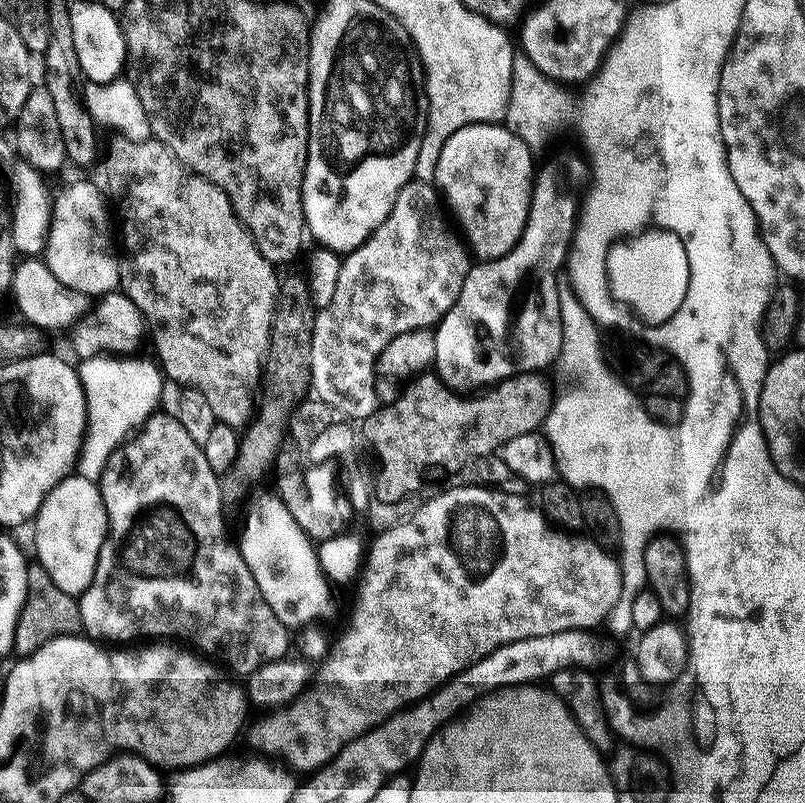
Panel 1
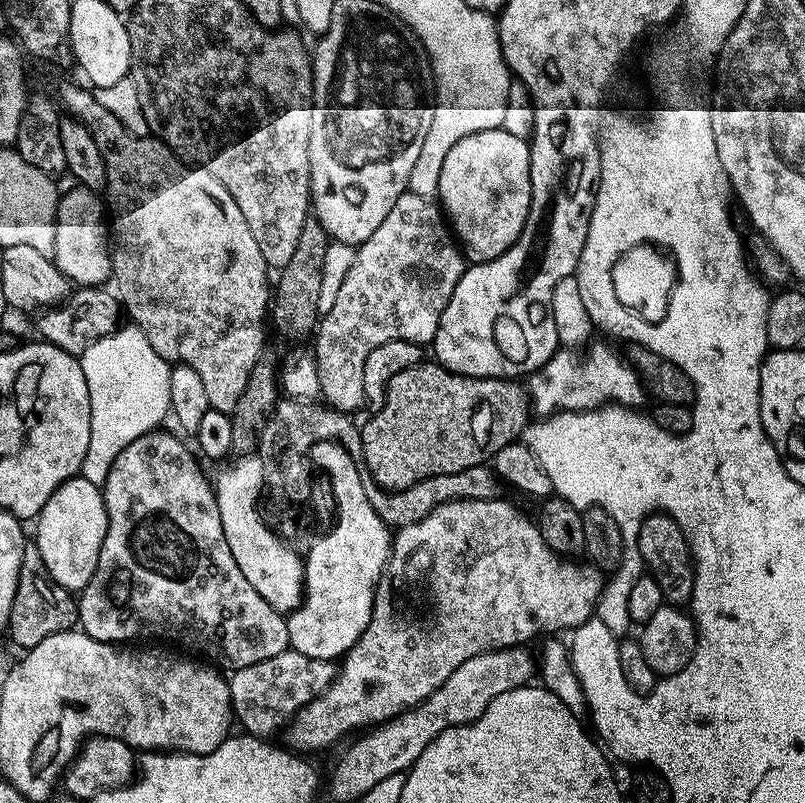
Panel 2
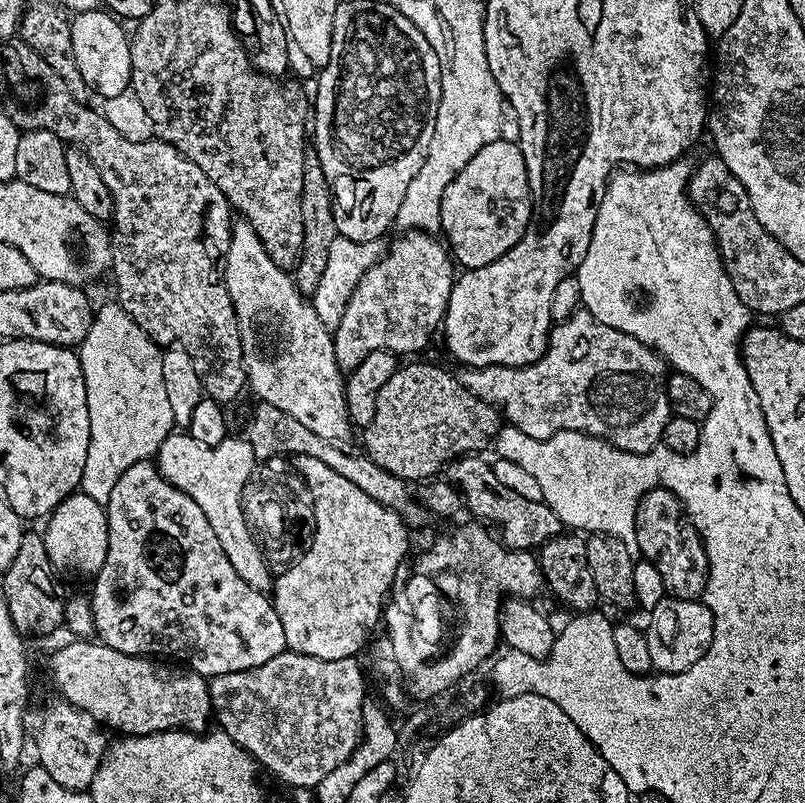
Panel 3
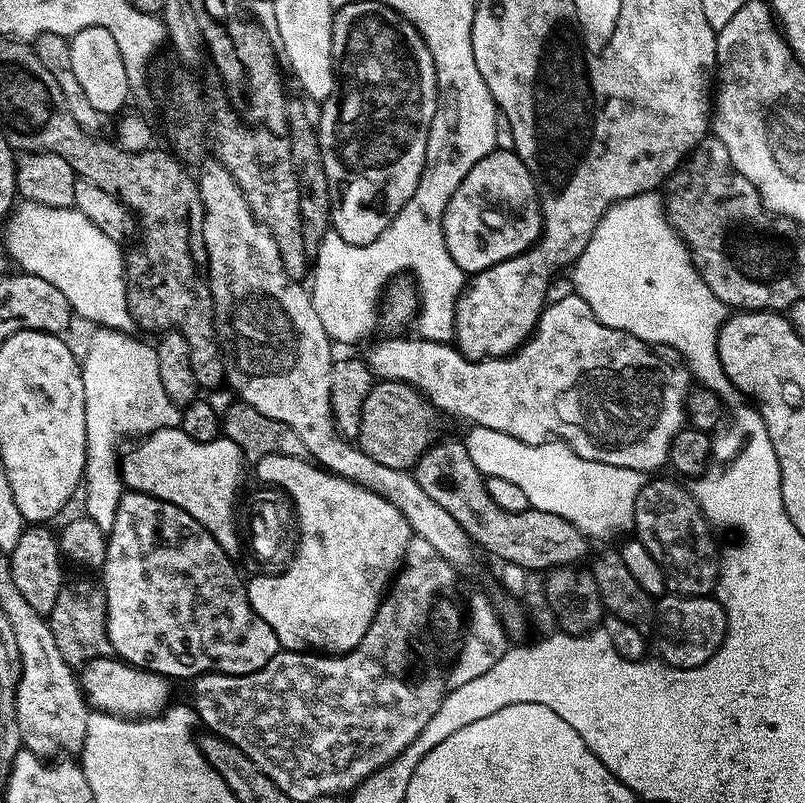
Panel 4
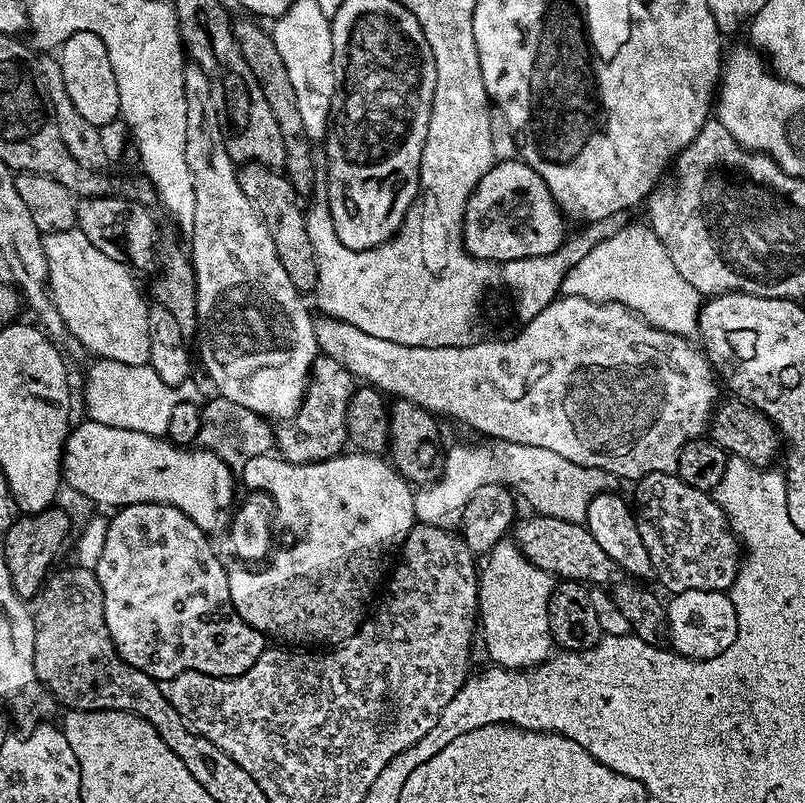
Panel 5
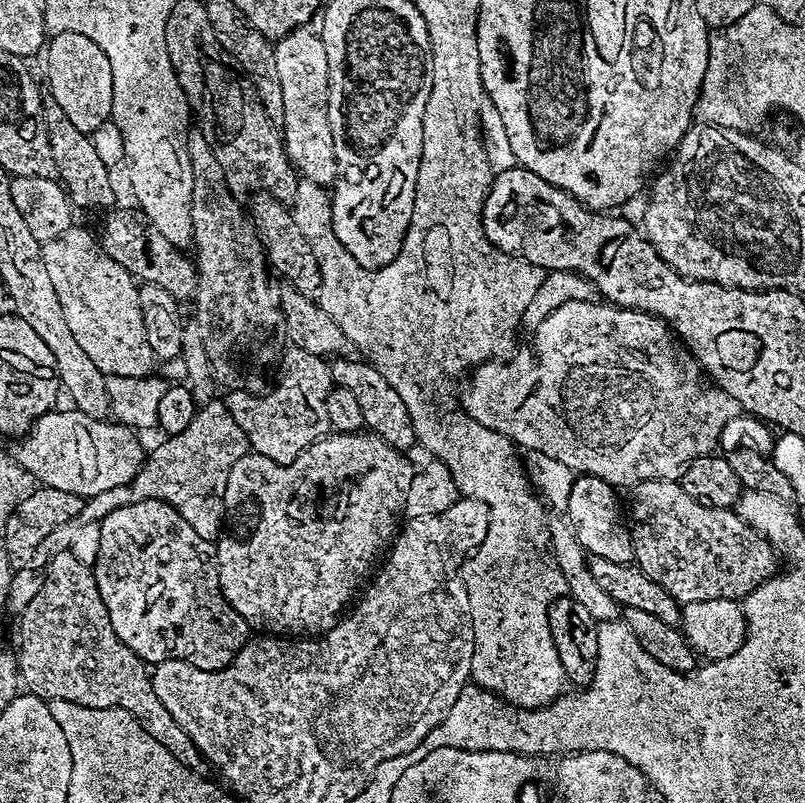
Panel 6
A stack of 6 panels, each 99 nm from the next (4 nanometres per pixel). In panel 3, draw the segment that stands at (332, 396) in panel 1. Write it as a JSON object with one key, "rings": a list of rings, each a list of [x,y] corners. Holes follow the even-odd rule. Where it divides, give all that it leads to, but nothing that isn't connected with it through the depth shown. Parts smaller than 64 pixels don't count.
{"rings":[[[408,230],[405,236],[400,236],[388,248],[388,253],[381,255],[375,264],[365,268],[364,273],[356,281],[354,290],[344,307],[342,318],[332,332],[334,358],[341,373],[353,372],[366,358],[366,354],[387,348],[389,352],[403,354],[416,352],[428,344],[432,335],[437,335],[443,325],[444,315],[450,302],[452,285],[454,283],[454,261],[449,249],[439,239],[428,236],[424,230]]]}

